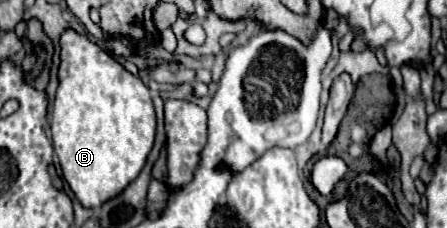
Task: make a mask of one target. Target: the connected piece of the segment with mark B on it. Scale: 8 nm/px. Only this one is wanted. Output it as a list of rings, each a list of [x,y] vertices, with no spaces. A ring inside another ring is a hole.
[[[73,29],[61,35],[59,87],[51,113],[53,147],[63,177],[83,207],[101,207],[141,173],[155,141],[149,89],[107,51]]]

